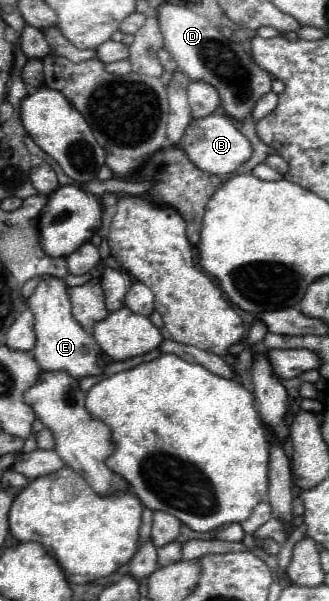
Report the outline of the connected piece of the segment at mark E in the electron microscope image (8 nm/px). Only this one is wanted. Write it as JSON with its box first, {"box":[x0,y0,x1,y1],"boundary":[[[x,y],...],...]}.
{"box":[28,278,104,378],"boundary":[[[42,278],[36,292],[28,298],[28,308],[36,318],[36,346],[32,350],[36,362],[46,372],[66,372],[74,378],[100,376],[104,370],[98,366],[100,348],[94,336],[84,330],[70,312],[70,298],[60,278]]]}

